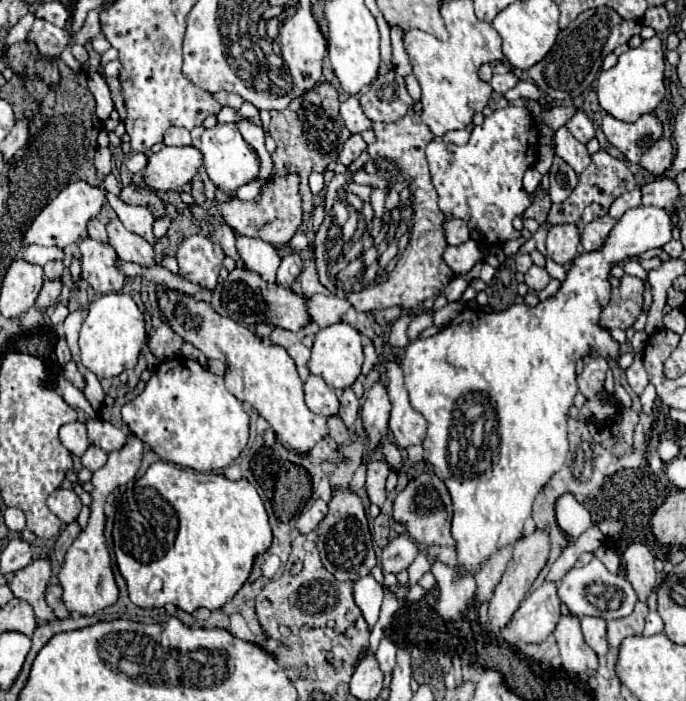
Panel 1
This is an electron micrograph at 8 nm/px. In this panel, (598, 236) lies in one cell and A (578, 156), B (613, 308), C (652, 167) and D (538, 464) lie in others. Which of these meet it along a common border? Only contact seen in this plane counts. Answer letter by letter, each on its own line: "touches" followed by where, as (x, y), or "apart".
A: apart
B: apart
C: apart
D: touches (602, 242)

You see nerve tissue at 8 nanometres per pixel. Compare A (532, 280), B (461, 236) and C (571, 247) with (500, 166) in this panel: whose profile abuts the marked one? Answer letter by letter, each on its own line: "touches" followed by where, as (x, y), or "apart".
A: apart
B: touches (460, 219)
C: apart

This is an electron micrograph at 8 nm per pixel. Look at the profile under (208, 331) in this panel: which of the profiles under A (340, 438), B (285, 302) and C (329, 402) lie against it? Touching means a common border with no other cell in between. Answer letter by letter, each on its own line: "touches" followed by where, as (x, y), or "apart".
A: touches (327, 427)
B: touches (225, 316)
C: touches (308, 406)

